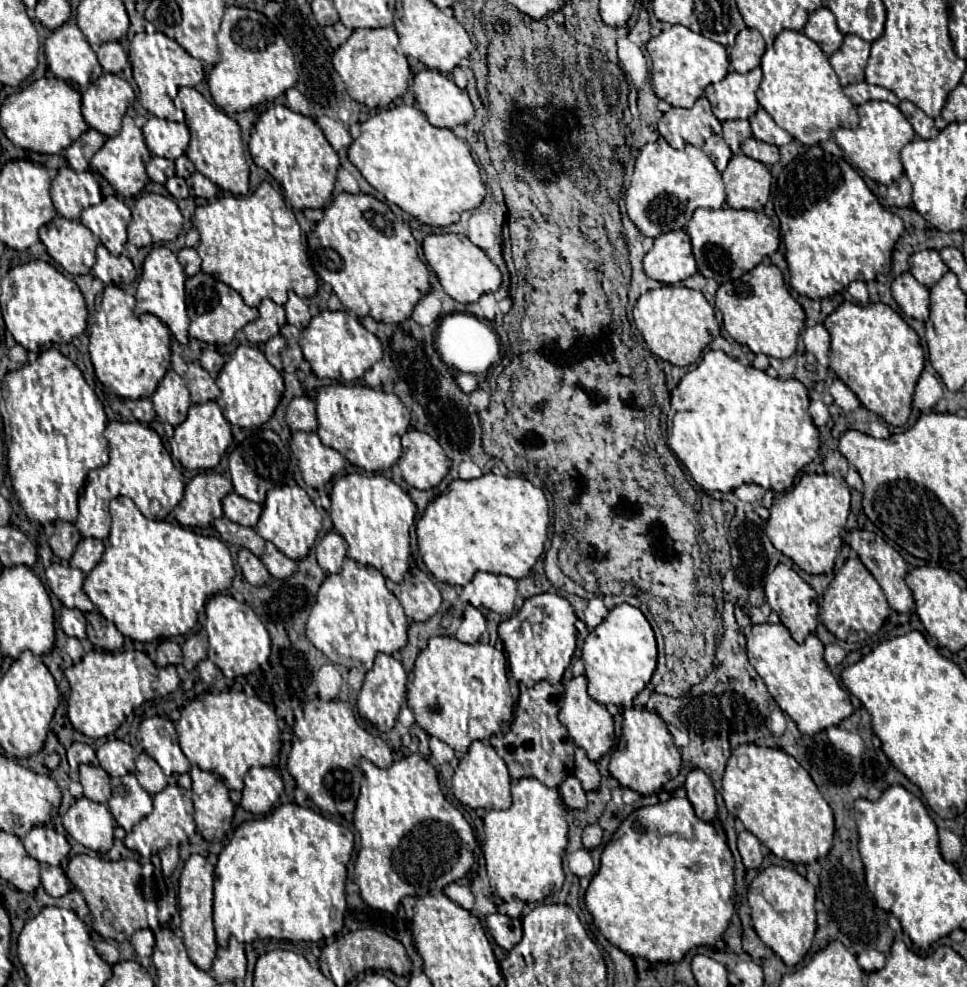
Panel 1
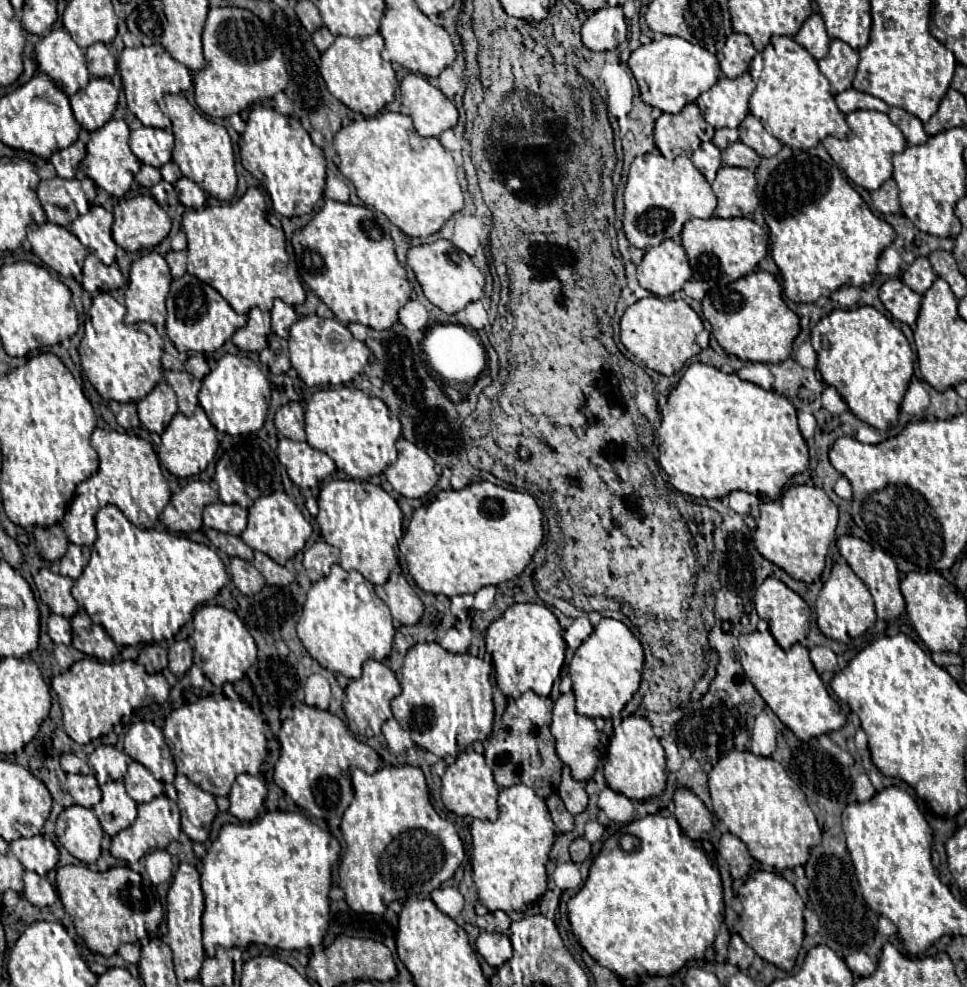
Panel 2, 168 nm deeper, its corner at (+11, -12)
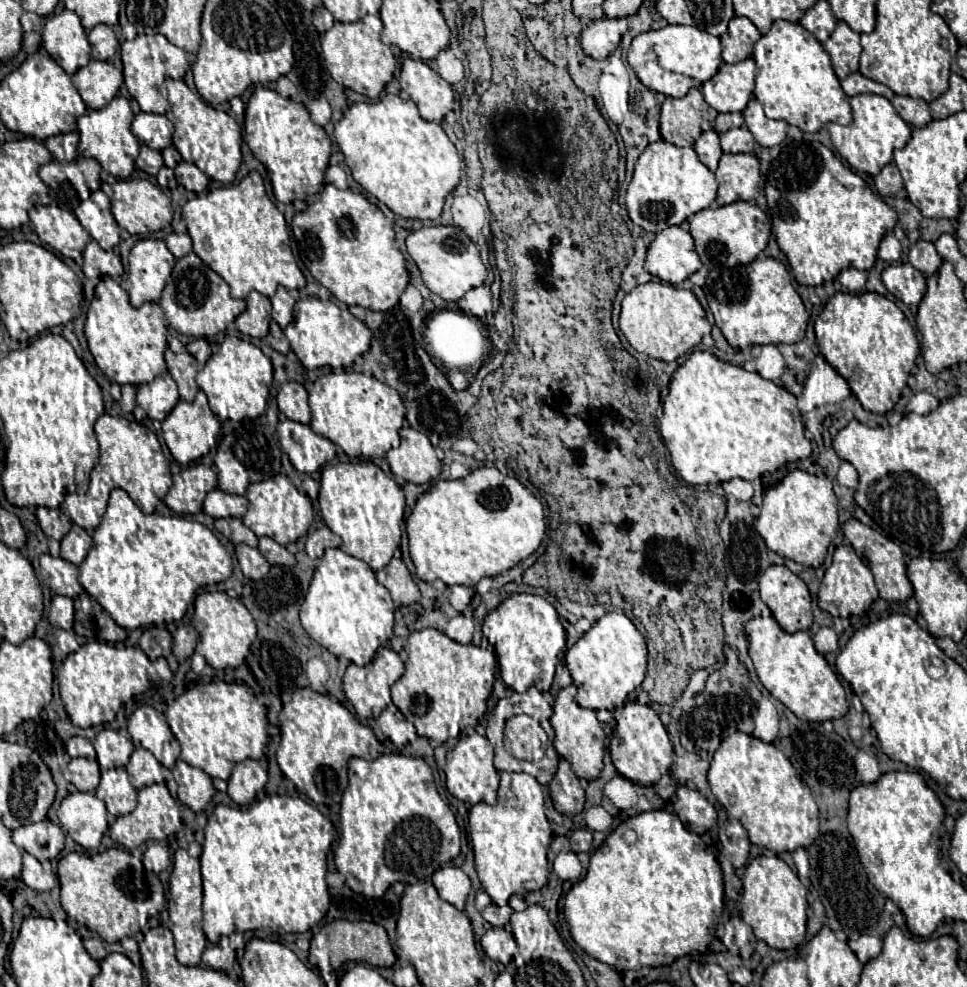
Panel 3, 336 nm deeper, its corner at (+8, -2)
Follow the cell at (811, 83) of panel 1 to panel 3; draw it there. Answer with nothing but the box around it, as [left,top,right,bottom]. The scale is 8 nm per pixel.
[753,20,851,132]

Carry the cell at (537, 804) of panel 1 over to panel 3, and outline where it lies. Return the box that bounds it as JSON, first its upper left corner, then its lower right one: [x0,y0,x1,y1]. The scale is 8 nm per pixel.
[469,772,553,906]

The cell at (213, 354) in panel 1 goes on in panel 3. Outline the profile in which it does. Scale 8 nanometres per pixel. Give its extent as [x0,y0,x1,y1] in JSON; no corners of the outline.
[187,338,211,366]

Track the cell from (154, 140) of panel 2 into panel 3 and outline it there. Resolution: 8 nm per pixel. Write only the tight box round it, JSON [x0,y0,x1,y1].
[131,112,173,150]

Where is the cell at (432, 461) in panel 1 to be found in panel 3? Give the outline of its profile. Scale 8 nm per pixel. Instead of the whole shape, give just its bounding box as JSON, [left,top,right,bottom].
[387,426,441,484]

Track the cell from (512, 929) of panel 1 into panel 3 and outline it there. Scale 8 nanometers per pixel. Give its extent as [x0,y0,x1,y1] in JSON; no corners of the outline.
[481,928,517,964]

